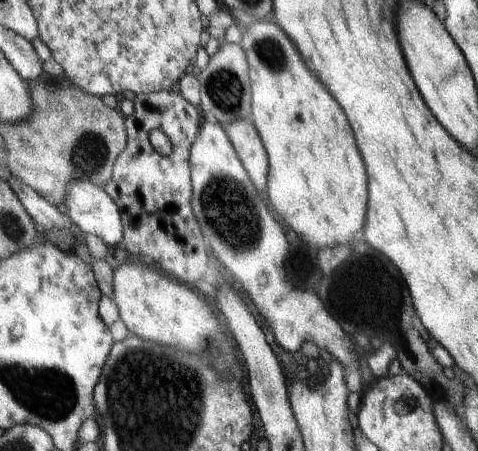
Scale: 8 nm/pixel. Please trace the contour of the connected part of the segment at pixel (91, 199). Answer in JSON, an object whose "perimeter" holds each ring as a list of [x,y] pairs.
{"perimeter":[[[86,180],[69,181],[62,209],[72,220],[73,224],[77,226],[78,230],[86,232],[86,234],[94,234],[97,238],[101,238],[111,250],[122,242],[124,234],[120,210],[109,194],[100,186]]]}

